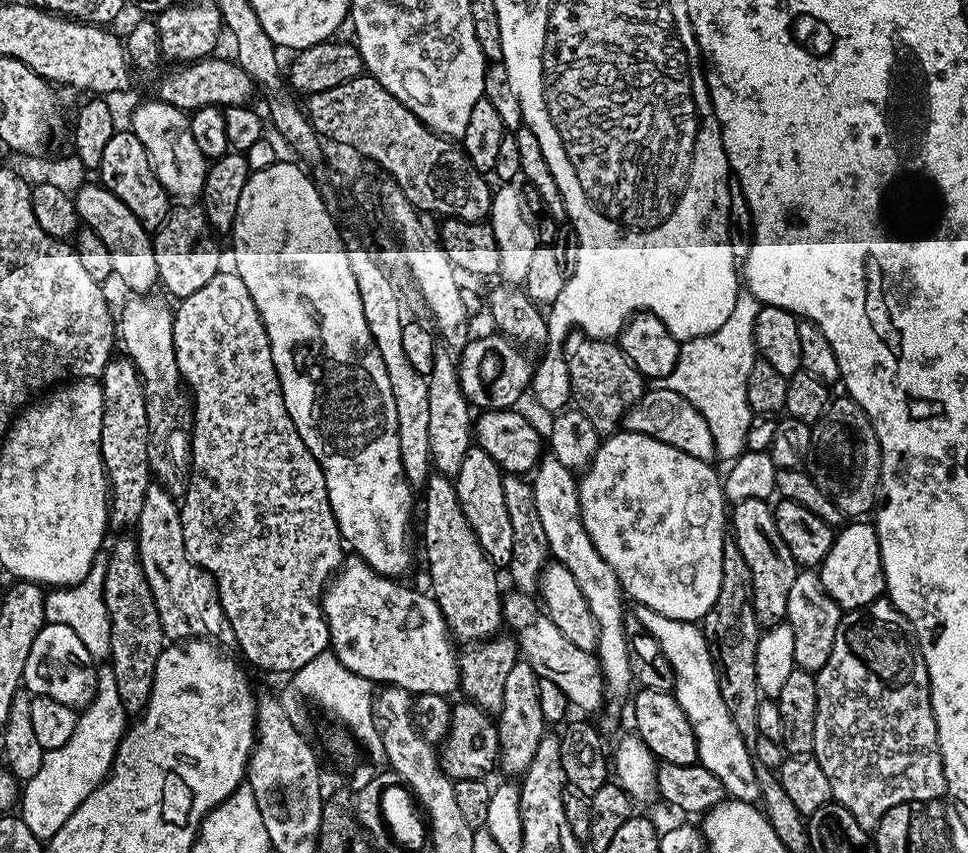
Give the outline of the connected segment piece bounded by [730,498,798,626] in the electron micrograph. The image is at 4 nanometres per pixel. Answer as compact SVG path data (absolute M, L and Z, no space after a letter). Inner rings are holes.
M746 498L742 502L732 504L730 508L730 536L738 542L738 550L742 550L742 558L746 558L746 566L750 566L752 586L776 586L776 574L780 570L780 594L768 594L772 598L752 598L752 608L756 611L760 626L771 626L781 623L788 615L788 599L790 586L794 586L794 578L798 571L796 559L786 550L786 542L778 534L772 517L773 505L766 500Z

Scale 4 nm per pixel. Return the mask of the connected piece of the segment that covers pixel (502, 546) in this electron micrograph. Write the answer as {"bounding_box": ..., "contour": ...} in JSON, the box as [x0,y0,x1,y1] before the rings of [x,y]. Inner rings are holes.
{"bounding_box":[454,446,514,566],"contour":[[[473,446],[462,461],[462,470],[454,477],[458,502],[462,502],[462,514],[470,522],[470,530],[478,538],[482,550],[497,566],[507,566],[510,553],[514,551],[514,533],[510,526],[510,514],[506,514],[506,498],[502,495],[504,476],[500,468],[486,454],[486,450]]]}

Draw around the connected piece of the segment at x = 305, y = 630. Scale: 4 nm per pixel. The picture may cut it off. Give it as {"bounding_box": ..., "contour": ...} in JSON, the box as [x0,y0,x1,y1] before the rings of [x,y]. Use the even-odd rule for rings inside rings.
{"bounding_box":[172,270,346,674],"contour":[[[235,270],[217,272],[214,278],[210,278],[210,282],[206,282],[206,286],[202,286],[202,290],[190,294],[175,305],[172,337],[183,383],[192,387],[192,396],[196,399],[196,421],[193,422],[192,428],[190,427],[190,475],[188,487],[184,490],[180,504],[185,548],[193,562],[199,564],[216,580],[221,608],[225,617],[229,619],[230,626],[233,627],[232,639],[235,647],[240,647],[239,655],[249,665],[252,663],[254,667],[261,668],[264,672],[294,674],[299,668],[306,666],[306,662],[323,656],[329,651],[328,620],[324,617],[322,597],[325,588],[328,587],[332,577],[340,571],[346,559],[346,548],[342,543],[340,527],[332,513],[326,490],[326,478],[314,454],[310,454],[306,442],[302,442],[286,410],[282,386],[276,373],[274,358],[270,354],[270,338],[266,334],[266,326],[258,314],[258,306],[254,306],[254,298],[250,298],[250,290],[246,290],[246,282],[242,282],[242,278]]]}

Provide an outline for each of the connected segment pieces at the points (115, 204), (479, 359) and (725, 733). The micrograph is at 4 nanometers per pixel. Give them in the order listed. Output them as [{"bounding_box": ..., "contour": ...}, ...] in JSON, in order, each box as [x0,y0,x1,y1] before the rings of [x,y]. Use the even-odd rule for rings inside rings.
[{"bounding_box":[74,182,160,293],"contour":[[[99,182],[85,183],[74,193],[74,199],[83,227],[92,228],[94,234],[106,242],[106,250],[110,250],[110,258],[114,262],[115,279],[120,279],[129,288],[129,293],[151,293],[152,287],[157,287],[160,275],[158,262],[154,262],[154,246],[149,229],[144,228],[142,222],[134,218],[134,214],[130,214],[126,202],[122,202]]]},{"bounding_box":[456,335,534,410],"contour":[[[493,335],[484,336],[481,340],[469,339],[467,346],[458,354],[456,373],[462,386],[462,394],[476,410],[519,405],[516,403],[519,402],[520,395],[529,391],[532,382],[534,368],[531,363],[528,365],[528,356],[506,336]]]},{"bounding_box":[634,604,760,801],"contour":[[[636,604],[634,610],[636,620],[640,623],[637,625],[656,639],[658,646],[662,646],[662,654],[666,654],[670,662],[676,701],[678,706],[682,706],[696,735],[698,763],[706,770],[710,770],[710,774],[714,774],[718,782],[722,782],[725,793],[731,799],[759,801],[760,790],[755,777],[753,749],[745,733],[740,732],[730,710],[727,709],[726,702],[723,701],[716,673],[717,662],[708,648],[703,627],[686,620],[666,618],[641,604]]]}]

